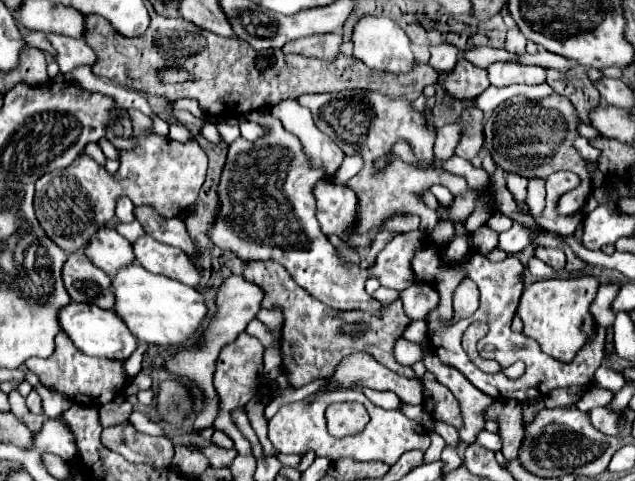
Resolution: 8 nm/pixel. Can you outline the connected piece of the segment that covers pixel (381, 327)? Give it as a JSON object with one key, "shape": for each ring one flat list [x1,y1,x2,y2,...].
{"shape":[[247,262,243,276,265,290,263,308,273,310,281,308,285,318,285,338,281,338,279,346,283,352,283,372,291,386,299,388,313,380,327,378,333,374,335,366,353,352,369,352,387,368,407,378,417,378,411,366,400,365,393,356,395,342,403,338,405,328,411,324,411,318,403,310,403,302,395,300,393,304,383,308,383,314,367,314,359,310,331,310,327,304,311,298,307,290,295,284,295,280,287,274,279,262]]}

